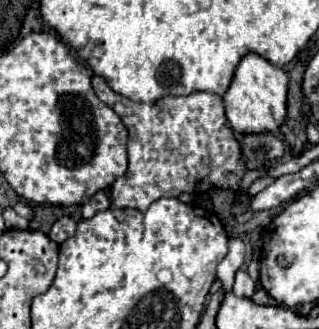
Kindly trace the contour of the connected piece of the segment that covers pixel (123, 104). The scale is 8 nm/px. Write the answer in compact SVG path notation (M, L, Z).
M93 76L93 88L95 94L119 114L129 130L129 166L109 192L115 208L147 210L151 202L159 198L177 198L183 192L201 194L211 188L241 190L239 182L247 168L241 144L227 126L223 98L219 94L195 92L189 96L167 96L157 104L145 104L115 94L101 76Z

